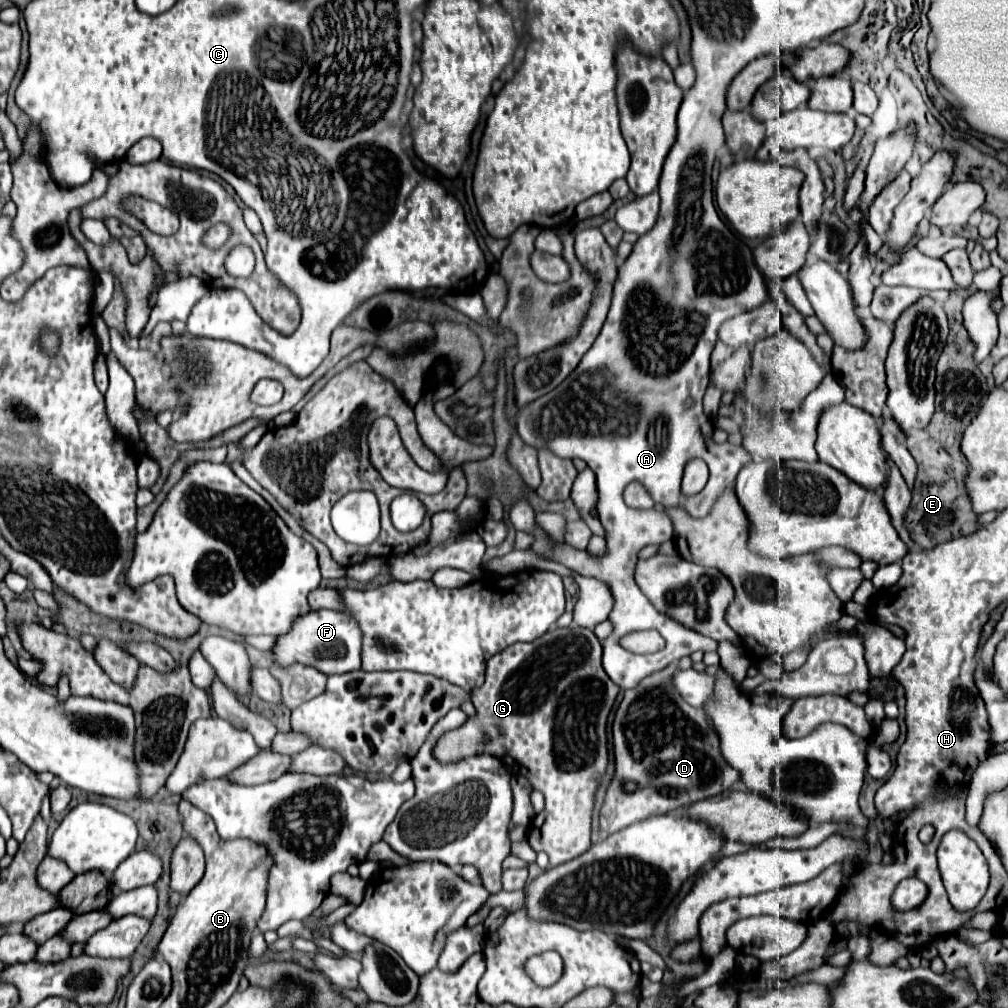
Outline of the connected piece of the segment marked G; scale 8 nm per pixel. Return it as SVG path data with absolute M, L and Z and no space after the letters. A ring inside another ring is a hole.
M579 626L551 628L541 638L511 644L507 650L487 660L485 684L479 690L473 690L477 716L469 718L459 730L441 736L435 746L435 758L441 758L441 762L453 762L457 758L487 752L507 764L511 772L517 772L517 764L525 768L525 772L519 774L529 778L533 788L545 796L545 810L533 820L527 842L535 852L545 852L551 866L563 864L591 846L595 792L609 764L605 726L617 694L619 686L615 686L601 666L601 644L593 630ZM483 736L489 736L487 744L483 744Z

